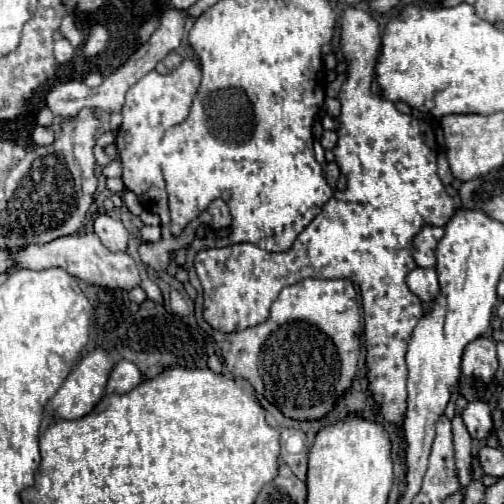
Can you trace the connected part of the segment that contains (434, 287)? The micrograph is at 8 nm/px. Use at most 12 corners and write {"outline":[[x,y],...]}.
{"outline":[[416,267],[406,275],[408,289],[422,301],[438,295],[434,269]]}

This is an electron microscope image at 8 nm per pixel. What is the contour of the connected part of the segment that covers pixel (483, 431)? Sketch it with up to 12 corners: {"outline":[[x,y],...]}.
{"outline":[[472,401],[460,413],[472,439],[492,431],[490,407]]}

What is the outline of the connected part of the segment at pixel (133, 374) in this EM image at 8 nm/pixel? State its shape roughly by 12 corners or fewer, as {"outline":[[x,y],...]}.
{"outline":[[122,359],[110,371],[106,393],[126,393],[142,381],[138,367]]}

